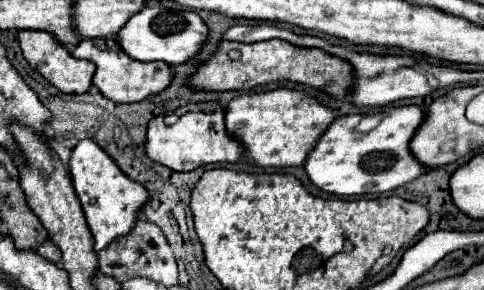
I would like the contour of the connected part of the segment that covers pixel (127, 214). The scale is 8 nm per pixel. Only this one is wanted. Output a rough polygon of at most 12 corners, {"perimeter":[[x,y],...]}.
{"perimeter":[[92,139],[68,167],[98,253],[148,199]]}

